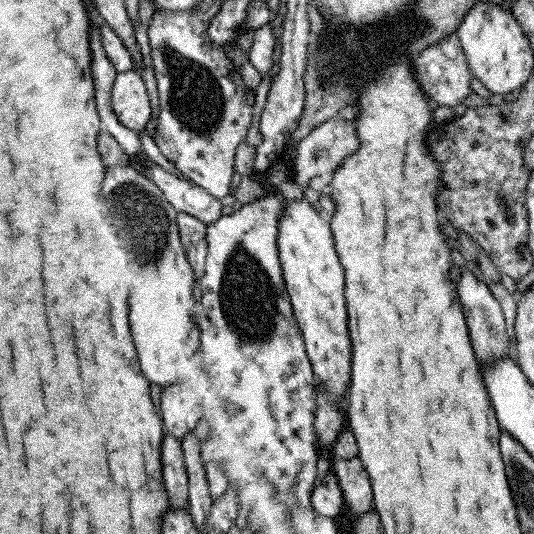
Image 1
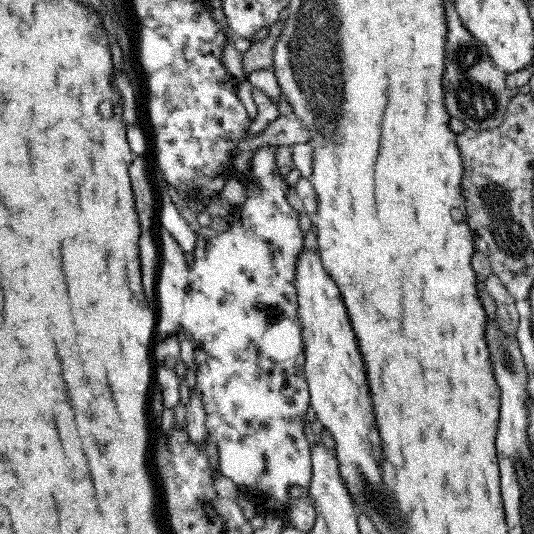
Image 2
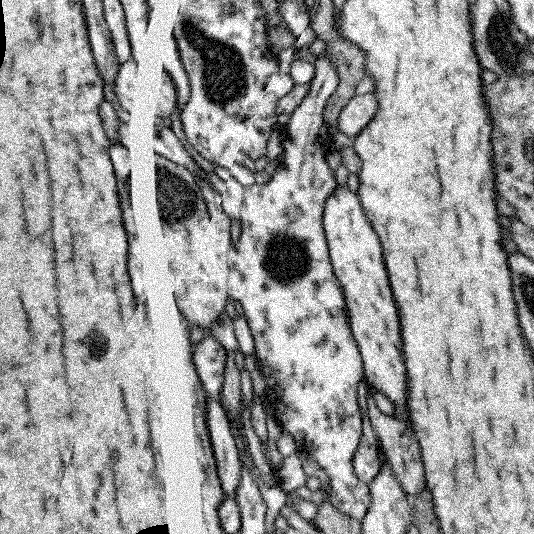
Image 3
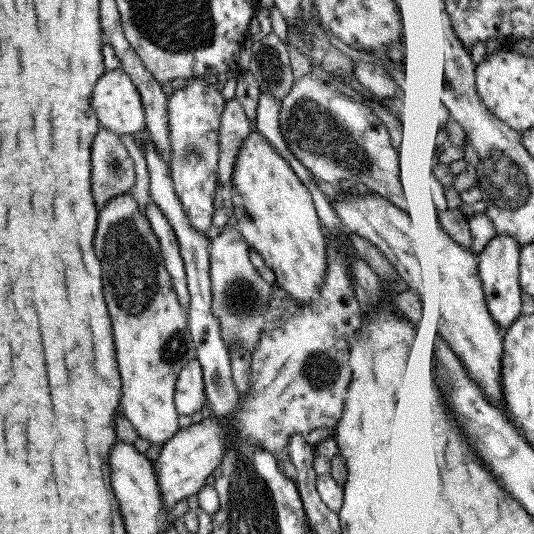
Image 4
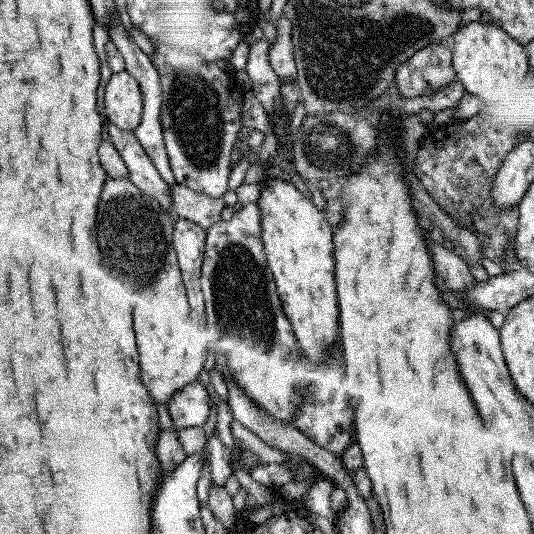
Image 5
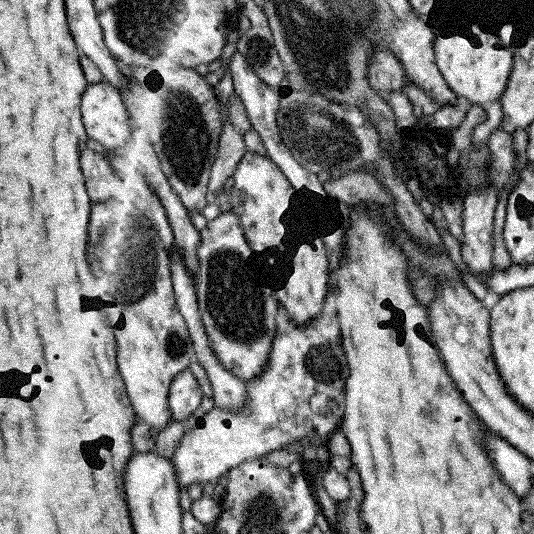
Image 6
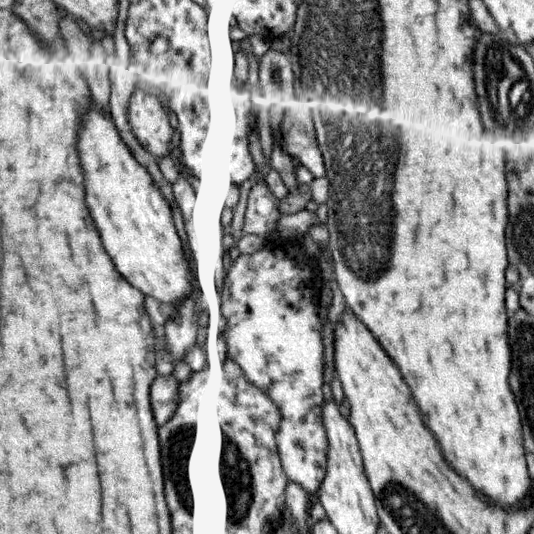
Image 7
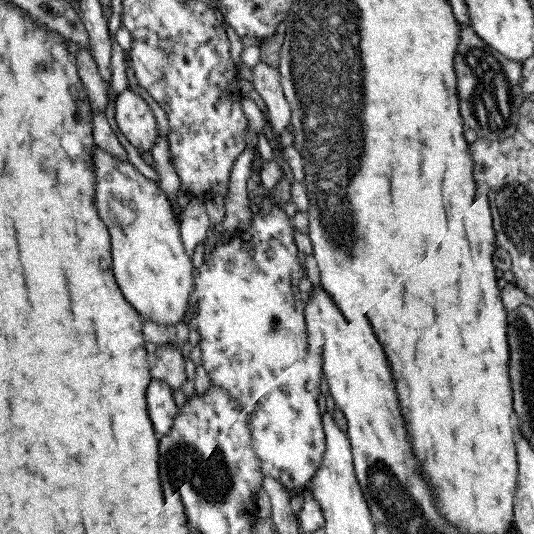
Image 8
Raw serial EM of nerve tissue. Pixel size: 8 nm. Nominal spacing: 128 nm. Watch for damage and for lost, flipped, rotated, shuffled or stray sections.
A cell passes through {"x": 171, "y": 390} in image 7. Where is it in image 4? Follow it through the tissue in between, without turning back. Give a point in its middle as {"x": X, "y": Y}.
{"x": 190, "y": 397}

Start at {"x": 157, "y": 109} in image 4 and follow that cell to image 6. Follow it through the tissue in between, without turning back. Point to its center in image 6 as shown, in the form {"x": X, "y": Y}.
{"x": 88, "y": 35}

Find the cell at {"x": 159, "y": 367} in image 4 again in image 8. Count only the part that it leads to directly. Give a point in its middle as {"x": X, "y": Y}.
{"x": 150, "y": 263}

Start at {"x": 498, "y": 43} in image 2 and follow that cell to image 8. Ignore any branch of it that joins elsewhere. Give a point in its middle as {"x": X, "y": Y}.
{"x": 500, "y": 13}

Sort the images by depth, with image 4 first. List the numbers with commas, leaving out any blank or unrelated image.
4, 6, 5, 1, 3, 2, 8, 7

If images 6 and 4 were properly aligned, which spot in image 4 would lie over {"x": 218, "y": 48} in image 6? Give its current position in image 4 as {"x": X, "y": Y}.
{"x": 234, "y": 52}

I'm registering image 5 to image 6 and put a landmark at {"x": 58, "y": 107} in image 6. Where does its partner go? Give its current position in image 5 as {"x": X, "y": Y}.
{"x": 78, "y": 93}

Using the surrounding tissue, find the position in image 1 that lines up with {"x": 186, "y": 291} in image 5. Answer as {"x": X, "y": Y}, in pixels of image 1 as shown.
{"x": 190, "y": 289}

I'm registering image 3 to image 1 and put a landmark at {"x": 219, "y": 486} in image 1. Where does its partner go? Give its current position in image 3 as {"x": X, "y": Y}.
{"x": 260, "y": 443}

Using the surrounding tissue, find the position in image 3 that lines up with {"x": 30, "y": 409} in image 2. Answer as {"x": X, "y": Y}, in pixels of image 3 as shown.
{"x": 21, "y": 396}

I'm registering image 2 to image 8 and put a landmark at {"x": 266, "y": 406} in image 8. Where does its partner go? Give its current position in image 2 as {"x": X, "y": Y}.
{"x": 245, "y": 415}

